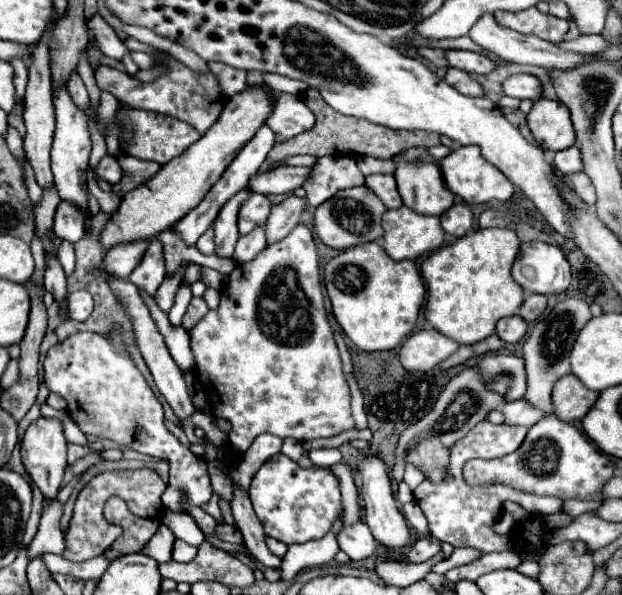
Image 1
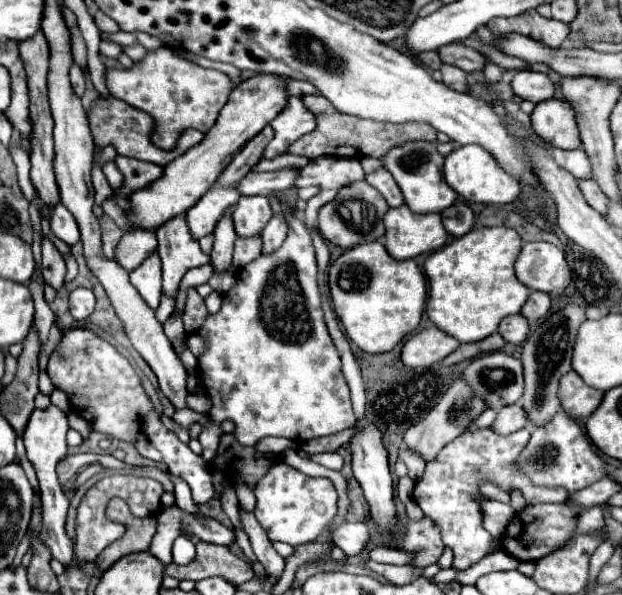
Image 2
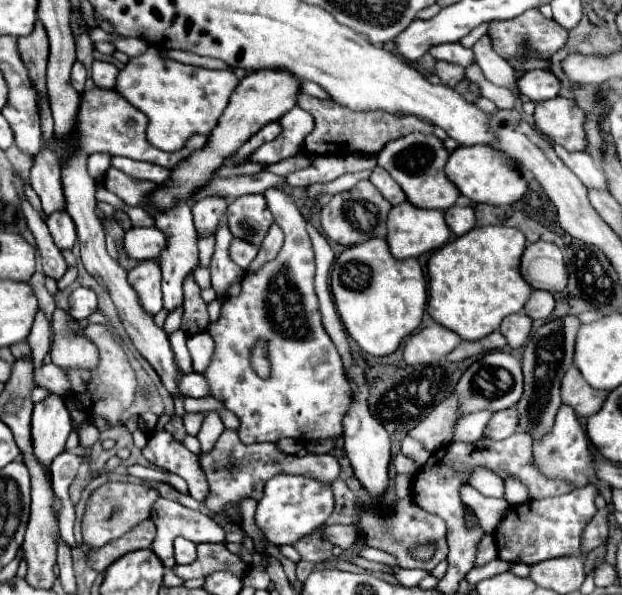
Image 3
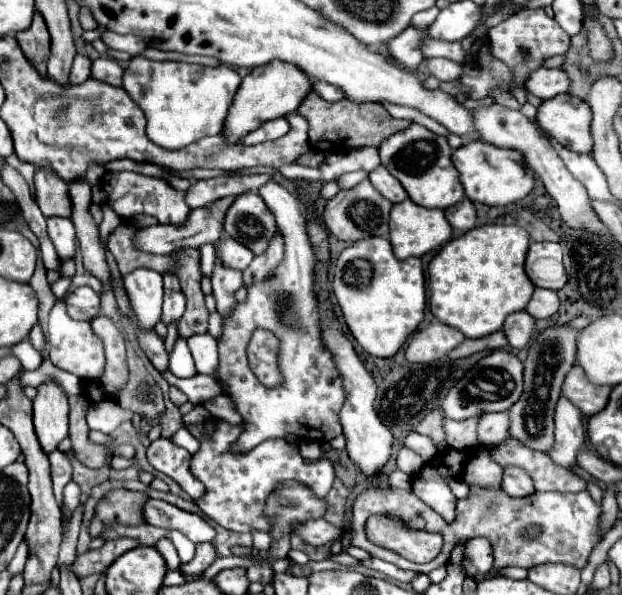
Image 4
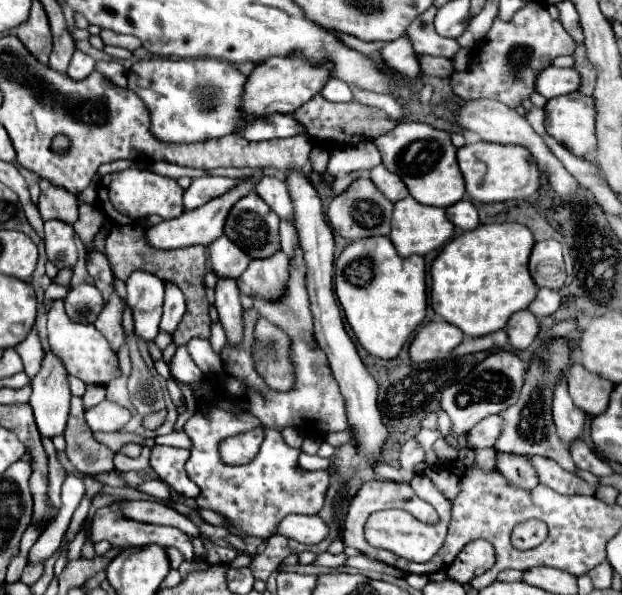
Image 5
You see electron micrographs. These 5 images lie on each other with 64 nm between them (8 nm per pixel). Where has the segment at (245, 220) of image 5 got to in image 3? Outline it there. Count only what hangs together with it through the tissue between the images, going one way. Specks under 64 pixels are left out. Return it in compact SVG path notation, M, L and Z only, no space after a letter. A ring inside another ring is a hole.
M262 194L236 198L226 212L226 224L234 238L246 240L250 244L262 244L268 226L274 224L272 212L266 206Z

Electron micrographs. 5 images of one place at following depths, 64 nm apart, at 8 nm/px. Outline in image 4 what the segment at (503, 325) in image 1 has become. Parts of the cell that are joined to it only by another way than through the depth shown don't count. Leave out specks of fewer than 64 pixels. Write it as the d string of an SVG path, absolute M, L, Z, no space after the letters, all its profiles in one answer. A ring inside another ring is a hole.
M520 310L506 318L502 330L512 348L524 348L524 346L528 346L532 334L534 334L534 328L536 328L536 320L532 316L528 316L526 310Z

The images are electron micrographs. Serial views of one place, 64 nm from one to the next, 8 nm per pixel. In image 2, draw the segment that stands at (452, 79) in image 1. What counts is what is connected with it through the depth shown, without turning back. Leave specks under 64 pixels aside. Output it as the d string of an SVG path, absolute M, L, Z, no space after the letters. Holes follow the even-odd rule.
M442 64L440 72L442 72L442 82L444 84L448 84L450 88L454 88L458 92L466 90L466 72L464 70L460 70L456 66L450 66L450 64Z

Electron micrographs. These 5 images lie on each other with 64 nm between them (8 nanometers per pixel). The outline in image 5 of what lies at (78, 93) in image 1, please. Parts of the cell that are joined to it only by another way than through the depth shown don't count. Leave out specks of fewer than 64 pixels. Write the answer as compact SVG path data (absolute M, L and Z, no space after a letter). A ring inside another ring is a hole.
M76 50L74 56L72 56L72 62L68 66L68 76L74 78L74 80L84 80L96 66L96 60L90 58L88 54Z

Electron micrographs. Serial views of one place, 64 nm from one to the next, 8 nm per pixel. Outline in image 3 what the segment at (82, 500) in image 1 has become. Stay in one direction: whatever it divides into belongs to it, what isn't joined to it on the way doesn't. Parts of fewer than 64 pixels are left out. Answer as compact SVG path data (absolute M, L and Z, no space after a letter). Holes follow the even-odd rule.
M108 482L100 486L92 496L86 506L86 514L82 520L82 534L84 542L90 546L90 550L96 550L110 540L116 540L124 536L128 530L138 526L150 516L152 504L158 500L158 492L146 486L136 486L136 484L124 484L124 482Z

